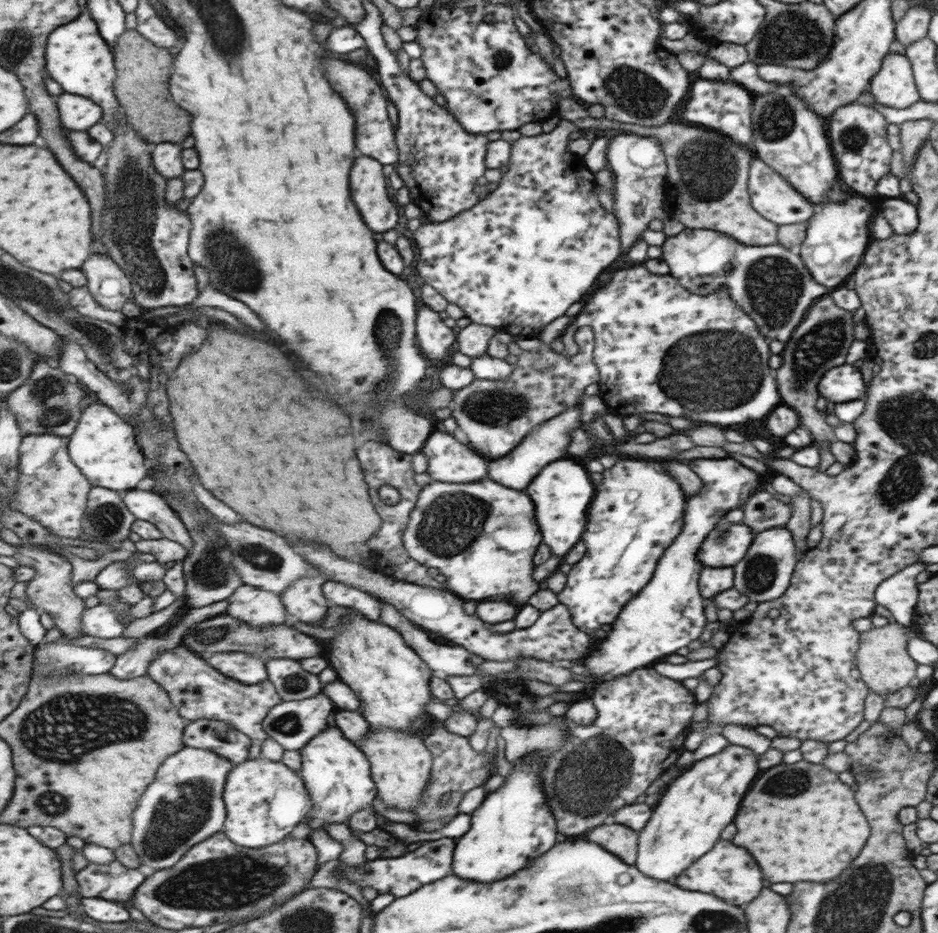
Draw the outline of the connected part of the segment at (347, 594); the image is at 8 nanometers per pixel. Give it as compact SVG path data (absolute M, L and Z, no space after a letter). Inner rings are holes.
M327 581L324 584L324 596L334 605L356 609L366 618L373 618L373 621L378 619L381 604L366 592L341 582Z

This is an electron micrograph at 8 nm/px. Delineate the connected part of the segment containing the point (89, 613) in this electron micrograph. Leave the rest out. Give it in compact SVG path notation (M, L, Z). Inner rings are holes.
M101 603L83 612L83 631L94 637L113 639L127 632L127 624L117 617L111 605Z

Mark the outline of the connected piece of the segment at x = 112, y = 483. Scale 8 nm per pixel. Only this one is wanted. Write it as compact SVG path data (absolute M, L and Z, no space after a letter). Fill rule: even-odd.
M103 402L93 403L81 416L80 425L69 437L69 454L94 487L128 492L144 486L149 477L147 457L138 443L136 430L116 410Z

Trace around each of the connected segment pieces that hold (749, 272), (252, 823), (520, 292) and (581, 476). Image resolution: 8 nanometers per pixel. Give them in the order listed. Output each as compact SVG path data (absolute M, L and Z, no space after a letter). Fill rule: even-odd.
M684 228L681 232L666 237L660 249L660 259L667 264L668 273L682 287L693 290L698 295L711 294L725 287L729 298L752 317L760 333L770 340L787 342L807 308L829 292L825 286L815 282L799 254L778 243L745 246L713 230Z
M260 757L239 763L233 767L233 772L229 774L226 786L224 802L227 802L229 816L225 822L225 832L229 834L229 838L235 844L241 844L247 848L263 848L283 841L297 828L299 822L303 822L309 816L313 808L312 795L304 778L282 760L277 762Z
M559 118L557 125L548 133L519 137L510 145L509 162L506 164L507 172L502 174L497 187L485 195L481 202L477 202L476 205L447 221L423 223L412 232L415 246L418 246L419 249L419 260L415 262L414 268L421 280L435 289L448 303L458 306L463 311L464 318L471 320L471 323L493 327L497 331L511 334L514 338L516 334L519 336L537 334L545 324L563 316L565 310L573 302L581 300L593 286L595 278L603 272L603 268L607 268L619 256L620 244L617 240L616 218L613 214L605 212L601 208L600 202L597 202L597 196L593 194L593 174L587 172L587 168L583 166L579 156L575 156L575 153L569 154L567 149L569 134L577 130L579 129L573 123Z
M557 460L547 464L539 476L529 484L527 490L529 498L537 506L537 520L541 522L540 534L542 543L549 546L550 555L563 558L573 546L577 544L579 536L587 529L587 508L591 508L589 502L596 494L596 488L591 486L585 470L571 460ZM581 518L581 520L579 520Z

